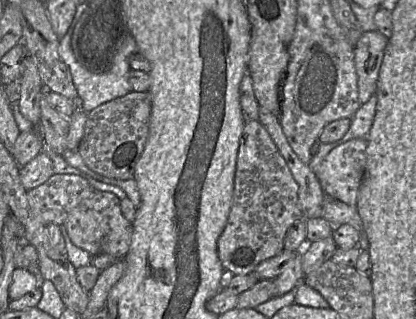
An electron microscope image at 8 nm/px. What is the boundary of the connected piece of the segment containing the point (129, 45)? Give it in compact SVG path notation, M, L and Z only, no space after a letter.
M130 32L126 35L120 49L114 56L111 67L102 74L91 73L76 60L71 48L70 37L71 34L66 34L59 39L59 54L70 71L72 82L77 91L78 97L83 102L85 112L90 112L106 102L123 97L132 92L128 78L131 70L129 59L134 53L138 52L138 47Z

